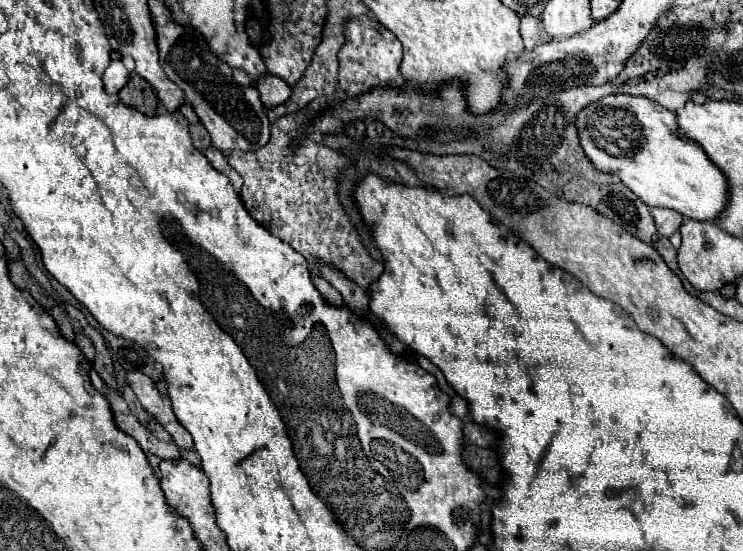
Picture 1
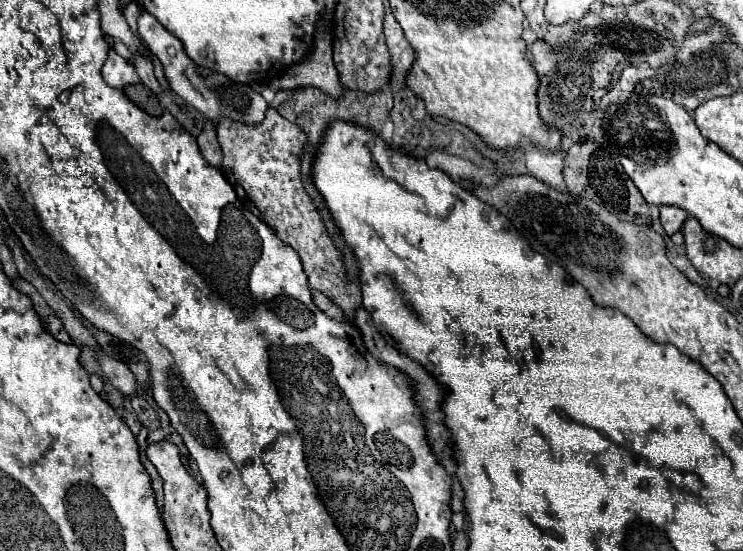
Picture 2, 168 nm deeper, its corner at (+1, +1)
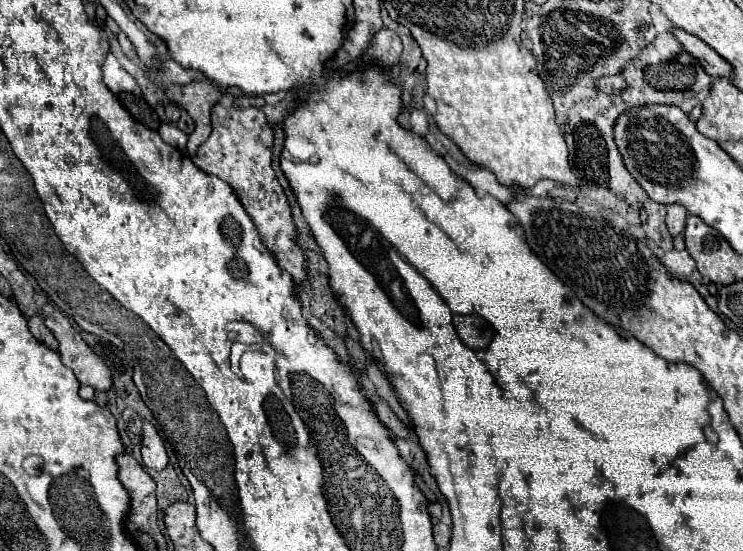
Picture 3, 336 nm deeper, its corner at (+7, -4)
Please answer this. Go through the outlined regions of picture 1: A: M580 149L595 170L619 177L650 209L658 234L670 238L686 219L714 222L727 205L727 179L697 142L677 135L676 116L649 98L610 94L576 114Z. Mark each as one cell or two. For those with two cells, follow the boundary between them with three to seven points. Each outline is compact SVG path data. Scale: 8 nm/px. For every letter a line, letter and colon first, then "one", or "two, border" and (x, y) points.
A: two, border (650, 209), (657, 206), (669, 207), (677, 211), (685, 219)

